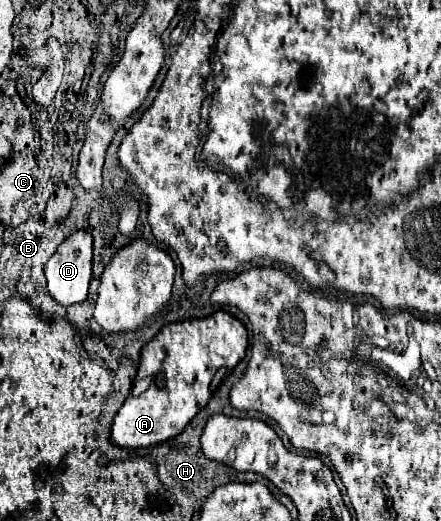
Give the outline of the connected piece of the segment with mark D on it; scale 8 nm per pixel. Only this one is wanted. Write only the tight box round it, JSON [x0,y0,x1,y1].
[44,229,92,305]

